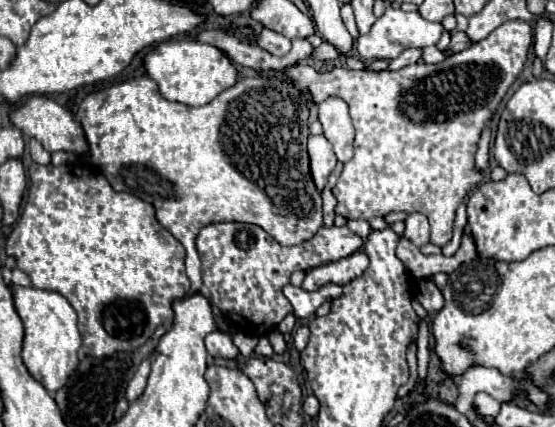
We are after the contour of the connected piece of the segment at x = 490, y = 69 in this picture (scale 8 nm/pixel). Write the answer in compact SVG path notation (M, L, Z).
M510 20L510 22L504 22L500 24L488 38L472 44L470 48L462 50L462 52L456 52L452 56L448 56L446 60L442 60L440 64L410 64L398 72L390 72L390 70L382 70L382 72L374 72L374 70L346 70L346 68L332 68L328 72L316 72L312 66L302 66L302 64L294 64L294 66L288 66L282 70L284 78L290 80L294 84L294 88L300 90L302 98L306 98L306 104L312 102L314 104L320 104L324 102L326 98L330 96L336 96L336 98L342 98L348 108L350 108L350 118L354 122L354 128L356 128L356 138L354 138L354 158L350 162L344 164L344 170L338 178L338 184L332 188L332 194L336 196L338 204L336 204L336 214L344 216L344 218L356 218L356 220L372 220L374 216L386 216L390 212L420 212L424 214L428 220L430 220L430 242L436 244L436 246L446 246L452 238L452 224L454 224L454 212L458 208L458 204L462 202L462 198L474 190L478 186L478 182L482 180L482 172L476 172L474 170L474 152L476 152L476 144L478 144L478 138L480 138L480 132L482 128L486 126L486 122L490 120L492 112L500 106L500 102L504 100L508 88L512 86L512 82L516 80L516 76L522 72L524 68L524 62L528 58L528 50L530 50L530 44L532 44L532 26L528 22L522 22L522 20Z

